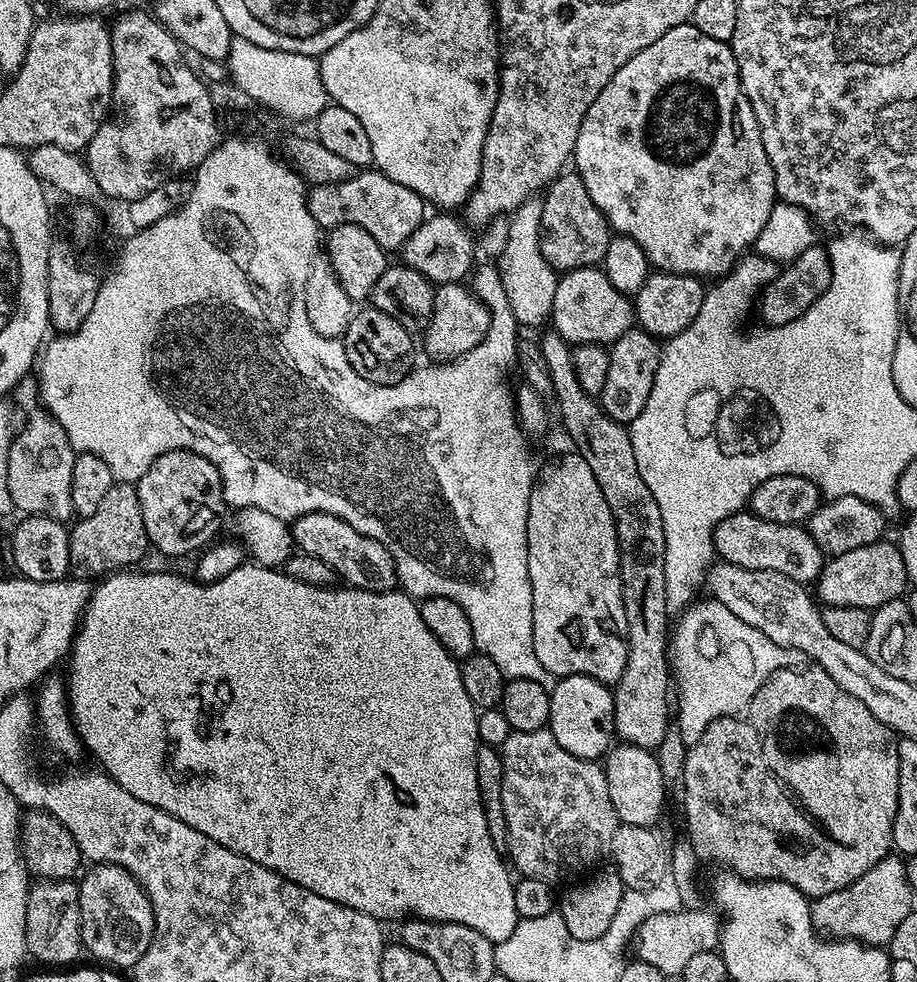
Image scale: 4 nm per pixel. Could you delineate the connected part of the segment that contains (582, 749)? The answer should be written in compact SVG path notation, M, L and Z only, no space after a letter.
M565 676L557 679L556 685L550 690L550 718L546 727L554 734L562 750L570 750L570 754L583 760L599 761L614 744L616 727L614 726L613 689L589 676Z

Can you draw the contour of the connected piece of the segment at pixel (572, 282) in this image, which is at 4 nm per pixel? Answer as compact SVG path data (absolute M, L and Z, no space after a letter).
M603 267L575 268L563 273L558 279L550 324L569 345L611 346L619 336L633 328L634 304L629 297L610 286L610 278L606 278Z

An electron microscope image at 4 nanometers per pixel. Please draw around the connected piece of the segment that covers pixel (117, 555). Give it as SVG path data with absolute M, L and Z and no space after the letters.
M112 483L110 491L104 495L94 514L81 516L71 525L68 541L70 572L77 580L92 582L117 570L128 570L139 565L136 563L150 552L150 545L146 534L146 522L142 522L142 506L138 506L135 483Z

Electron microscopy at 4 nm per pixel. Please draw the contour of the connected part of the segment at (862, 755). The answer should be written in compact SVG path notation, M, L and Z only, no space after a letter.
M818 666L807 667L801 667L799 670L796 668L786 668L782 672L775 672L760 687L758 694L754 694L754 698L748 704L743 714L719 716L713 724L706 728L698 743L691 745L687 749L682 800L684 800L684 820L688 823L686 839L690 841L692 849L696 851L697 861L704 863L705 860L708 864L720 864L716 866L723 866L727 871L735 872L737 876L741 876L744 880L755 880L757 882L761 880L781 880L790 886L794 886L803 896L815 898L825 896L826 894L834 894L834 890L842 890L846 886L850 886L850 882L862 878L862 874L866 874L866 870L873 868L882 857L889 855L893 851L892 831L894 830L894 818L898 810L898 737L895 732L891 732L882 722L878 722L878 718L874 718L874 714L870 714L870 710L866 710L866 706L862 706L862 702L858 702L858 698L854 698L854 694L846 694L846 690L842 690L842 686L838 686L838 682L834 682L834 678L830 678L830 674L826 674L826 670L822 670Z

